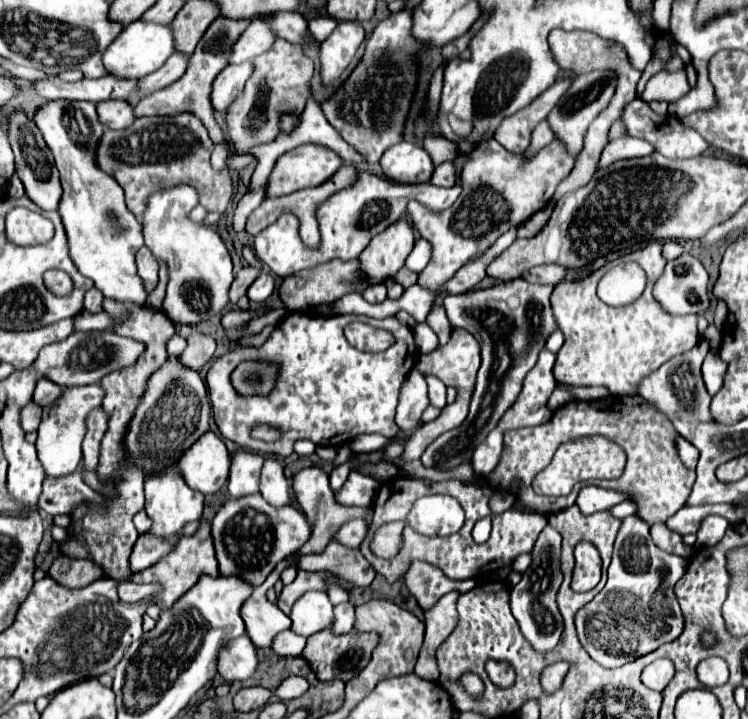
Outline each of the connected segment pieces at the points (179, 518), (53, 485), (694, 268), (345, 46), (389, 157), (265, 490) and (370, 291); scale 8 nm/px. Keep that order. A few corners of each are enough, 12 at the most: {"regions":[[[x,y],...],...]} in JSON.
{"regions":[[[177,470],[145,478],[149,532],[179,536],[203,514],[203,494]],[[77,470],[45,478],[39,508],[71,514],[79,502],[101,502]],[[667,262],[653,296],[673,316],[703,314],[711,302],[703,264]],[[339,22],[321,42],[321,82],[331,86],[357,54],[365,34]],[[413,142],[391,146],[381,158],[389,180],[429,182],[431,156]],[[275,458],[263,462],[259,492],[273,506],[289,502],[289,484]],[[385,284],[369,286],[363,292],[367,302],[383,302],[387,298]]]}

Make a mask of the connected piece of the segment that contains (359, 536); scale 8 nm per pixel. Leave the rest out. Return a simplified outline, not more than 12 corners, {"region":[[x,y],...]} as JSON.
{"region":[[349,520],[335,538],[355,548],[367,534],[365,520]]}

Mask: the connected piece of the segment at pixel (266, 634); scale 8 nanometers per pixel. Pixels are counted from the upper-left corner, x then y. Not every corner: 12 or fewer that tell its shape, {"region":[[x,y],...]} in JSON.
{"region":[[279,562],[241,608],[247,636],[257,648],[271,646],[291,618],[269,604],[265,592],[279,580]]}

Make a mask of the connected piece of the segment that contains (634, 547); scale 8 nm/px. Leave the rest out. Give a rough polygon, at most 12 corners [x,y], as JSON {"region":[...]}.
{"region":[[623,518],[605,588],[577,612],[619,668],[679,638],[685,558]]}

